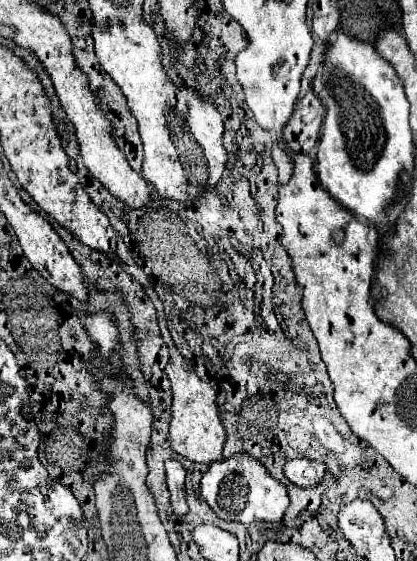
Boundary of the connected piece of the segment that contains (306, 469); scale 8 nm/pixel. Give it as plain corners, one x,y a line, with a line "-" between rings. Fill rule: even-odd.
291,459
285,463
283,471
291,483
299,487
313,487
323,479
325,465
319,461
309,461
309,459

